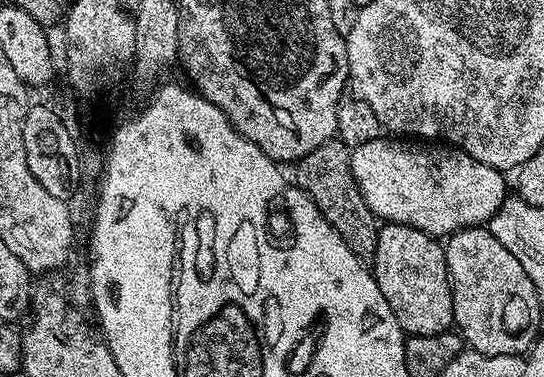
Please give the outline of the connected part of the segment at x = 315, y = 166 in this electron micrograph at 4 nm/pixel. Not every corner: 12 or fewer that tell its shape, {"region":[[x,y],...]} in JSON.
{"region":[[334,138],[296,161],[297,187],[351,254],[372,261],[379,221]]}

